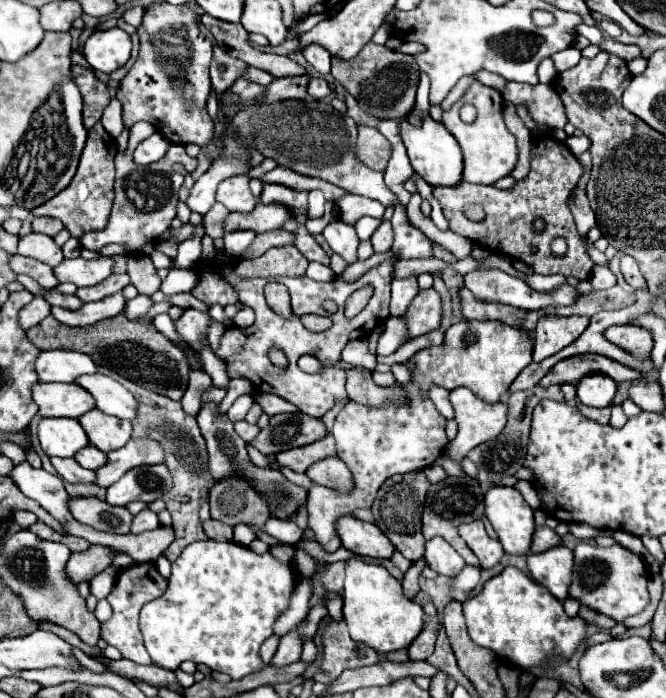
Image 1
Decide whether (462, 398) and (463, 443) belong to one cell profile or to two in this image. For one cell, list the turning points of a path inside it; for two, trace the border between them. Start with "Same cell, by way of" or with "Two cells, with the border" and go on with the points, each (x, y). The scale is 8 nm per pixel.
Same cell, by way of (465, 421)

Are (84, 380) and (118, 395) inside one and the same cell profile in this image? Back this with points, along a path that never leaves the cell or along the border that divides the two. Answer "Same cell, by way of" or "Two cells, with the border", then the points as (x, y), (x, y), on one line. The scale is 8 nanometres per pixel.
Same cell, by way of (102, 385)

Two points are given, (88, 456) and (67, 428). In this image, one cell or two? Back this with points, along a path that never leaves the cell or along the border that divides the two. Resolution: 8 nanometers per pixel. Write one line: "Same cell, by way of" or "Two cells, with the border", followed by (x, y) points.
Two cells, with the border (74, 458), (74, 454), (77, 453), (77, 451), (80, 451), (81, 449), (83, 449), (83, 447), (86, 447), (89, 444)

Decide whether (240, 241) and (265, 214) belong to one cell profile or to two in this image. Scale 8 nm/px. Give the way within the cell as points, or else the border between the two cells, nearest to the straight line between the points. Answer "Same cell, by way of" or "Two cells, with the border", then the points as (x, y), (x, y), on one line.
Two cells, with the border (224, 234), (239, 232), (240, 230), (247, 230), (248, 232), (255, 232), (256, 234)

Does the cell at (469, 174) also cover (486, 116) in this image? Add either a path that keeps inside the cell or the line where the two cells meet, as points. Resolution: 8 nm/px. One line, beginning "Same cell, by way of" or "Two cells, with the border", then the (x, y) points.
Same cell, by way of (477, 145)

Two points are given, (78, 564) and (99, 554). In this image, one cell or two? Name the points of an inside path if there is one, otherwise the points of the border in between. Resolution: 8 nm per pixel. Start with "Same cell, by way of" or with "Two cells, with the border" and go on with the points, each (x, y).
Same cell, by way of (88, 560)

